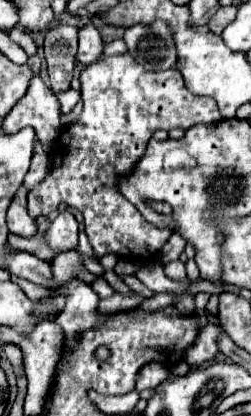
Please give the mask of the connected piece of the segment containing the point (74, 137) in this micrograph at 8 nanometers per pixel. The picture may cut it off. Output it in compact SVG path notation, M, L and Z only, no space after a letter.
M129 53L99 59L89 67L85 67L81 73L81 97L83 97L83 113L79 115L77 121L65 127L59 137L63 157L55 157L51 161L51 169L45 175L45 179L29 191L29 215L37 219L43 213L57 211L61 203L67 203L71 209L83 213L87 237L97 259L101 259L107 253L115 253L119 257L135 257L151 261L167 243L171 231L169 227L163 229L153 227L143 215L139 215L135 205L129 203L117 191L117 179L133 171L135 161L141 159L149 139L157 129L173 129L173 127L189 129L197 123L215 123L221 119L217 103L215 99L209 97L191 95L183 83L183 75L177 69L145 71L145 67L141 67Z

